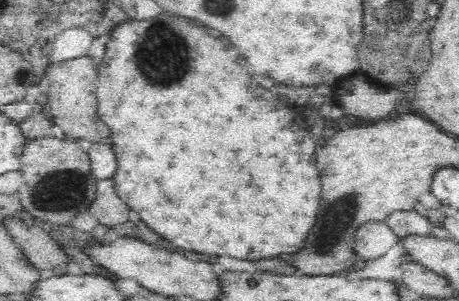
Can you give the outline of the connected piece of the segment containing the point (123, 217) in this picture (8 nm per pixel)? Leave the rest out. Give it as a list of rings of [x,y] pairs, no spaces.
[[[112,178],[98,180],[96,184],[96,198],[88,210],[90,214],[102,225],[113,226],[127,222],[131,210],[116,194]]]

